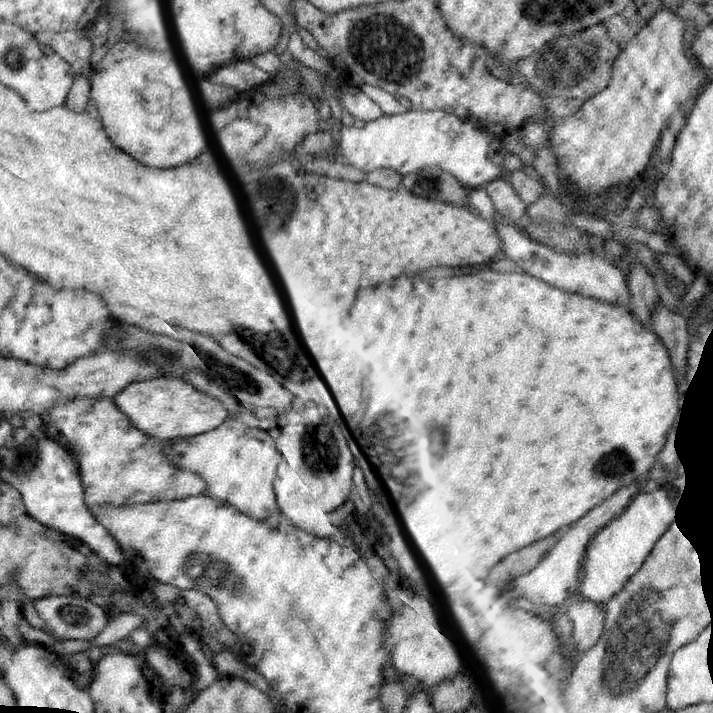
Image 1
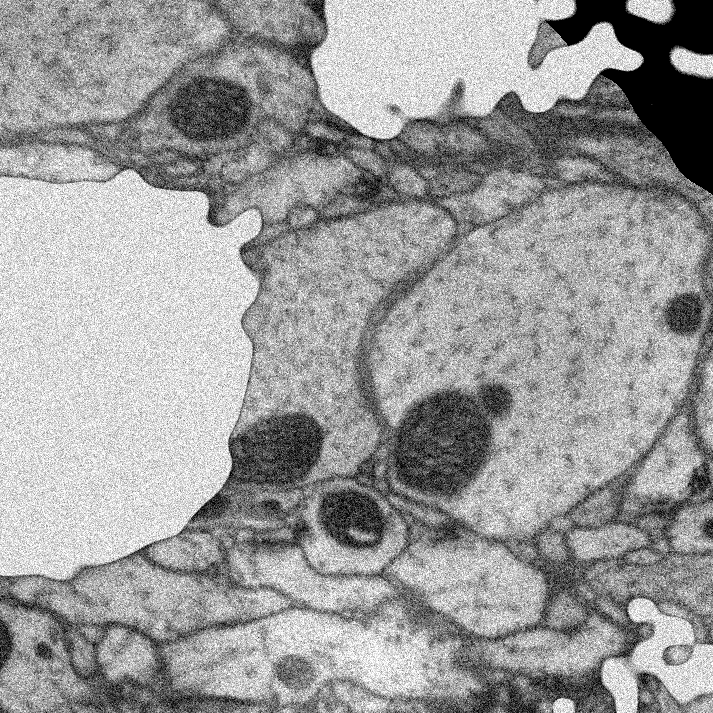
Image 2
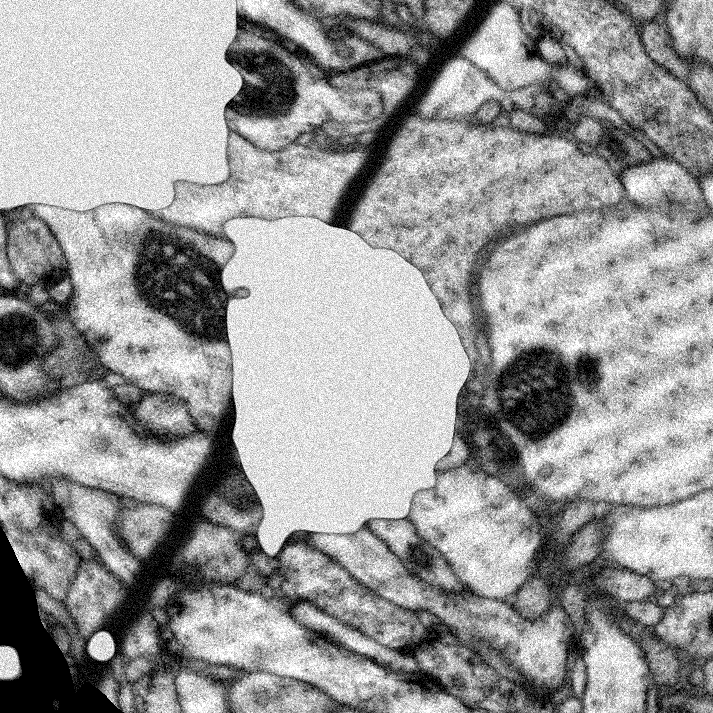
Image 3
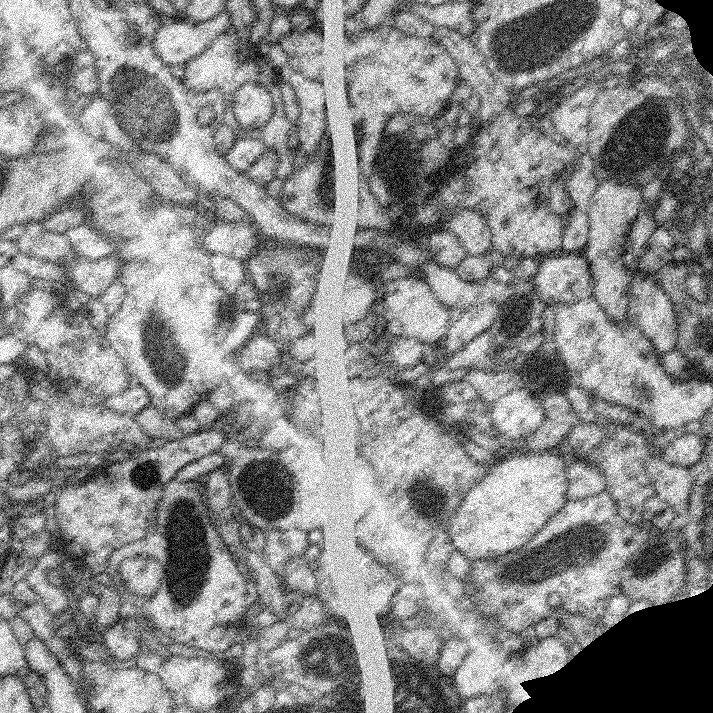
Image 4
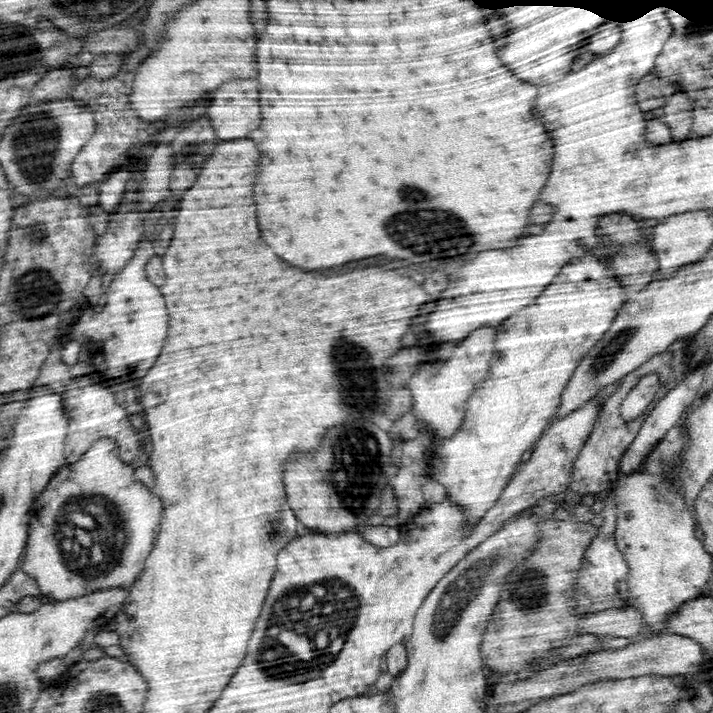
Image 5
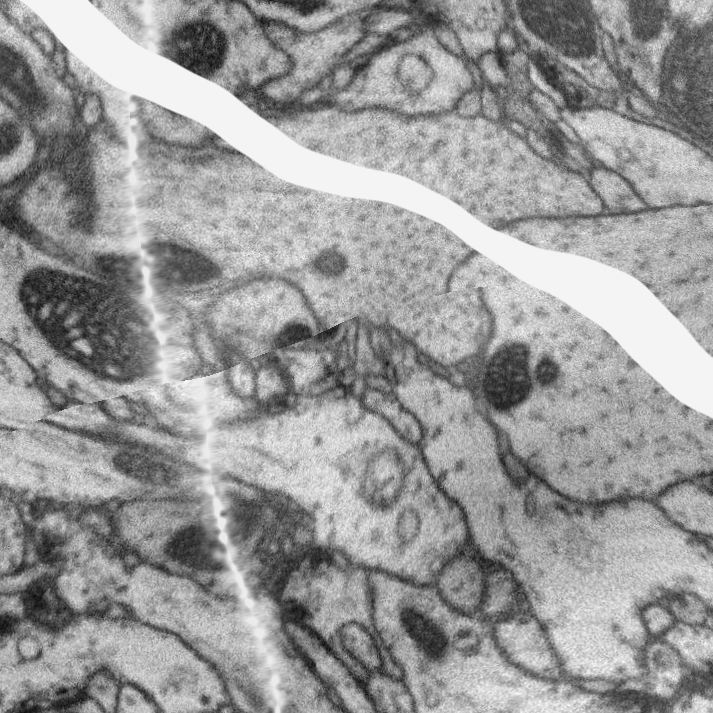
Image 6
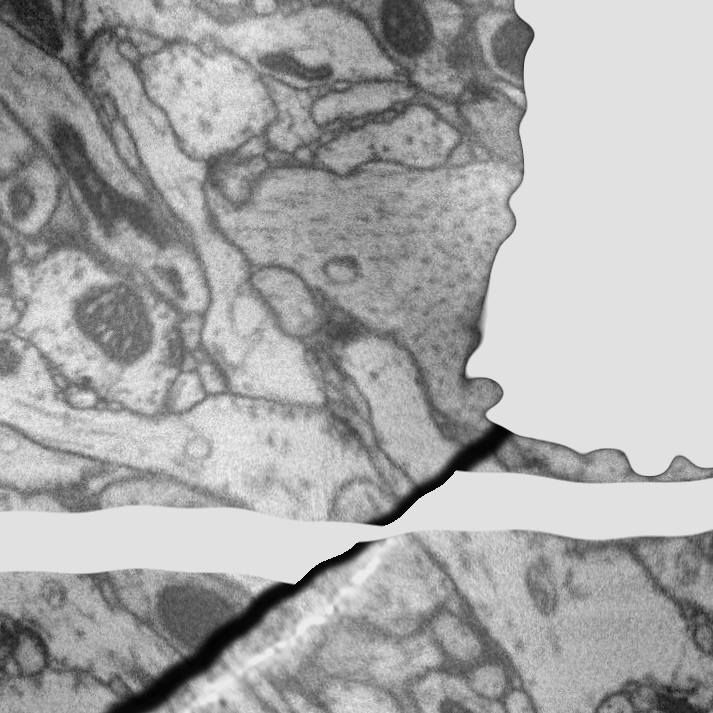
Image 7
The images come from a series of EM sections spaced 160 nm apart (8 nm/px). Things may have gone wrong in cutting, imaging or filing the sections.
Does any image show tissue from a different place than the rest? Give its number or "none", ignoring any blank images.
4

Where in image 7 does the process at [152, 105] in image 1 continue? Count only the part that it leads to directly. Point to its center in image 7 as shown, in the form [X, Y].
[216, 105]

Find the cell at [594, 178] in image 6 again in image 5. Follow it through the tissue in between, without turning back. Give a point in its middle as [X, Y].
[233, 109]

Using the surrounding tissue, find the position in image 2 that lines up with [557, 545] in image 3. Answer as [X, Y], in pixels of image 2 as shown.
[547, 549]

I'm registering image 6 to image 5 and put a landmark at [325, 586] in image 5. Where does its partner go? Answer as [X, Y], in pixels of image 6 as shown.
[144, 342]

